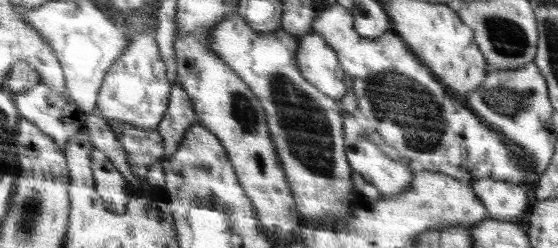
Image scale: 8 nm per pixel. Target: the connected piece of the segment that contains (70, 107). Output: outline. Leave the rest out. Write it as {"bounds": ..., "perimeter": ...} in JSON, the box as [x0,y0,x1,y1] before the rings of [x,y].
{"bounds":[16,81,88,151],"perimeter":[[[44,81],[33,89],[25,90],[16,95],[16,105],[23,117],[36,123],[45,133],[52,135],[61,147],[67,151],[67,144],[79,130],[88,130],[87,113],[83,112],[75,100],[69,100],[66,96],[60,95]]]}

